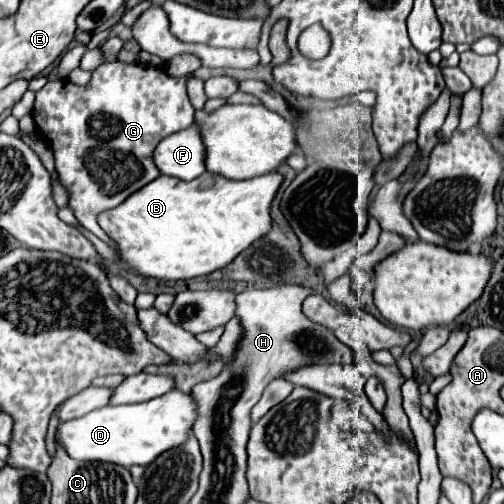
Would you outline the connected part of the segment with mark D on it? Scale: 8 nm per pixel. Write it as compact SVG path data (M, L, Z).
M178 389L156 399L134 405L106 405L84 417L58 425L58 439L70 457L78 461L108 461L122 467L146 467L164 451L186 443L196 419L196 403L192 395Z

